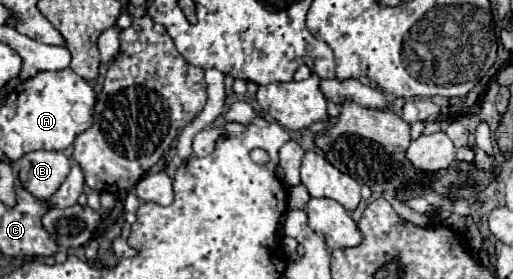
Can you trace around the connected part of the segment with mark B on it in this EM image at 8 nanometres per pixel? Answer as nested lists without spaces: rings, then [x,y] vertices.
[[[31,151],[17,165],[23,187],[35,197],[47,199],[69,175],[71,159],[63,151]]]

